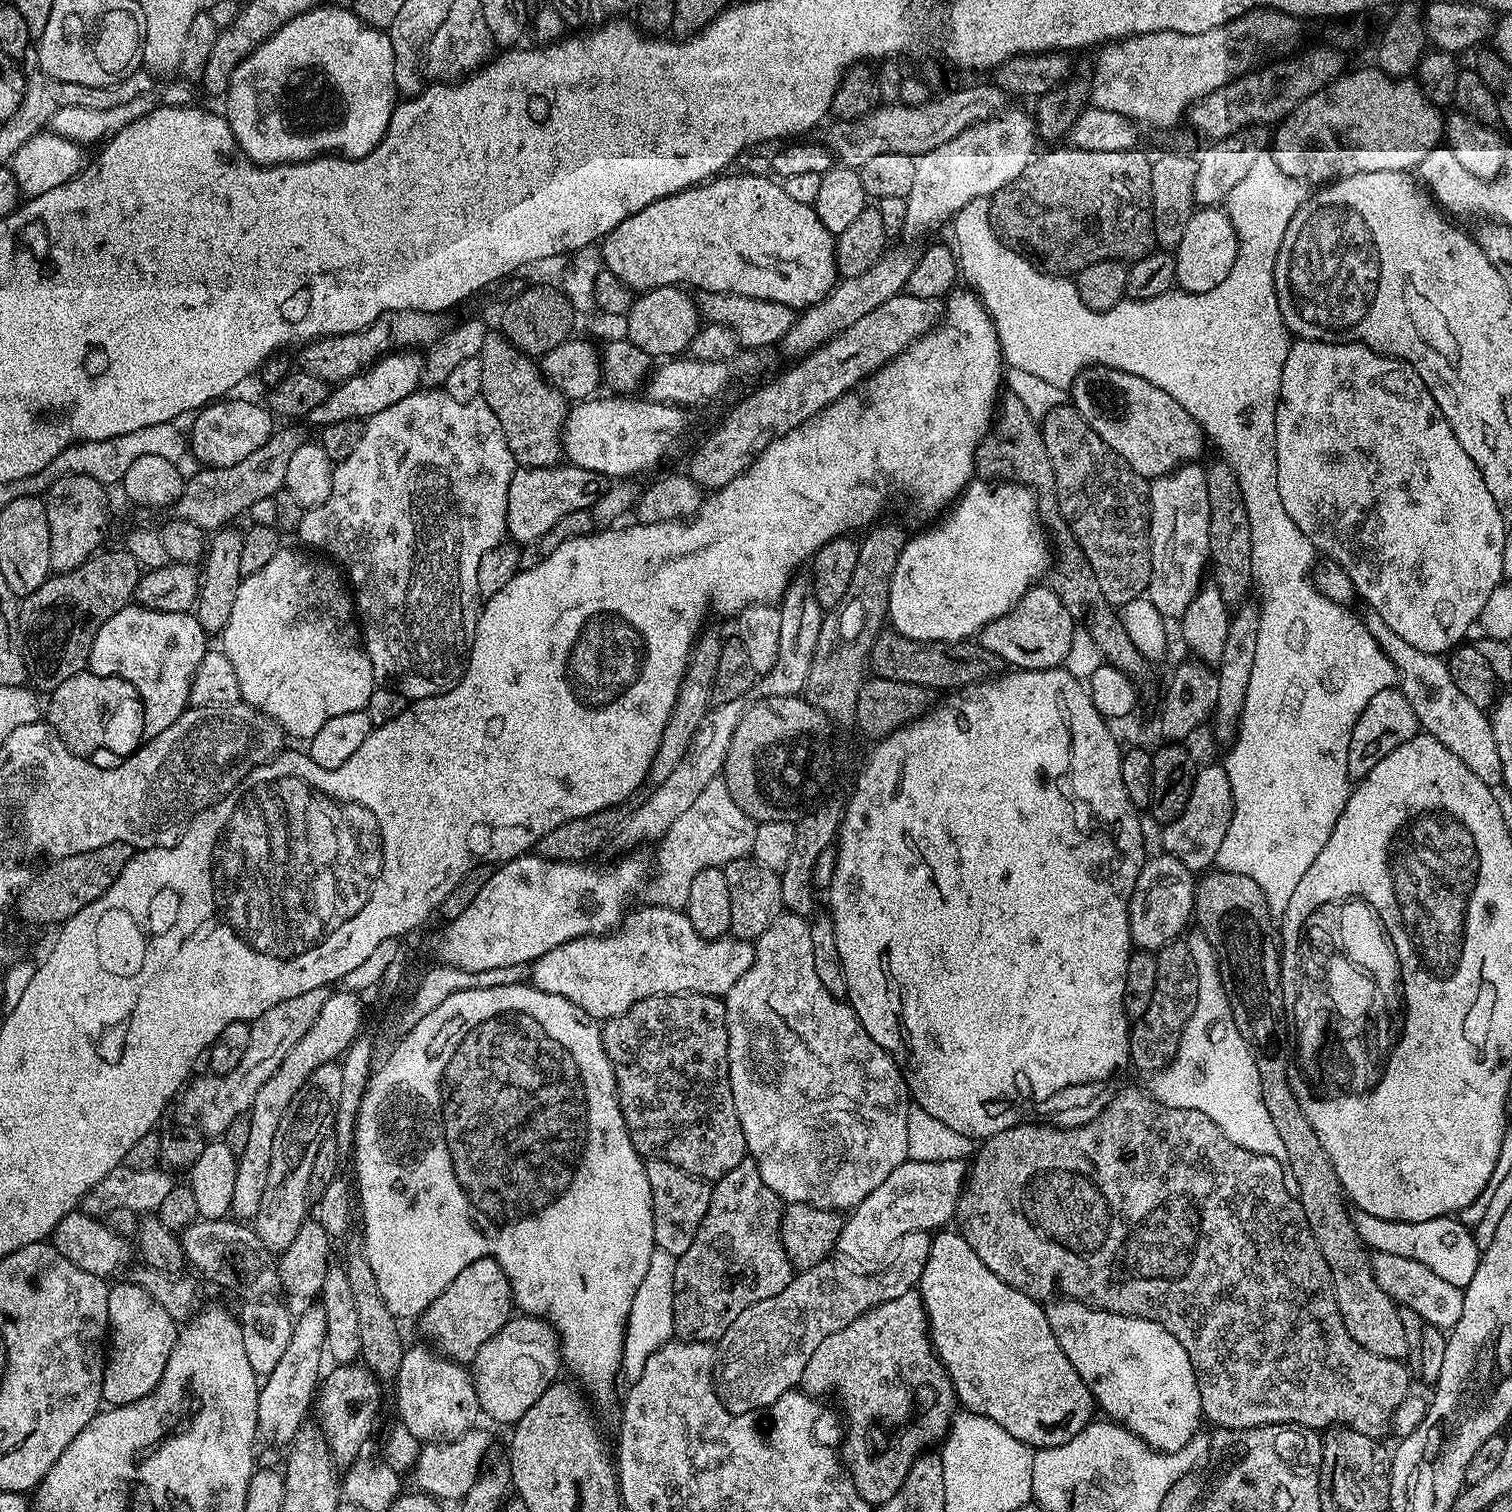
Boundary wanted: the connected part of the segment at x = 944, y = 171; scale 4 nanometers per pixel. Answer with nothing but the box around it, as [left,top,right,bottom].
[905,108,1038,237]

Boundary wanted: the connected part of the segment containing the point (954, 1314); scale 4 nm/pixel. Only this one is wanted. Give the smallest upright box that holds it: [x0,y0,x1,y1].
[918,1230,1094,1449]

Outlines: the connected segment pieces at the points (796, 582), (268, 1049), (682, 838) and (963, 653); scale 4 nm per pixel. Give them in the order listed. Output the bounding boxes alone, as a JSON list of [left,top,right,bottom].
[[754,574,825,697],[187,988,329,1137],[643,779,757,909],[870,630,1006,690]]

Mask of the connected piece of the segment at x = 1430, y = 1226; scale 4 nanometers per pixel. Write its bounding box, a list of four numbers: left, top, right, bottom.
[1352,1208,1481,1288]

